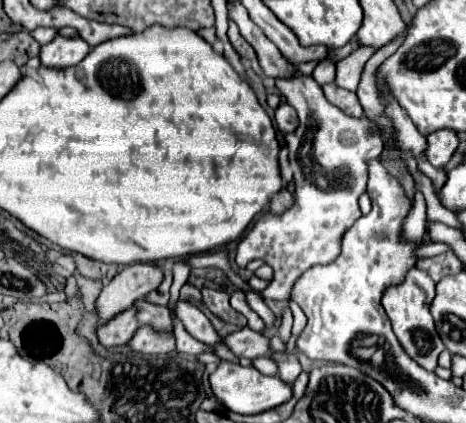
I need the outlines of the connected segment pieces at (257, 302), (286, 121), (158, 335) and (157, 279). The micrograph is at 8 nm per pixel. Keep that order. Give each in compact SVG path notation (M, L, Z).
M244 292L246 294L246 302L252 306L252 310L266 322L266 326L272 326L272 322L276 320L274 314L270 312L270 308L264 304L264 300L260 298L260 294L256 292Z
M280 104L278 106L276 124L278 124L278 130L284 132L284 134L294 132L294 128L298 128L298 116L296 116L296 112L290 104Z
M140 326L134 338L130 340L132 350L146 354L168 354L176 348L176 340L172 332L154 332L154 328Z
M130 264L120 274L104 286L98 298L98 314L104 320L124 312L136 300L144 298L148 292L156 290L162 282L164 274L154 264Z

